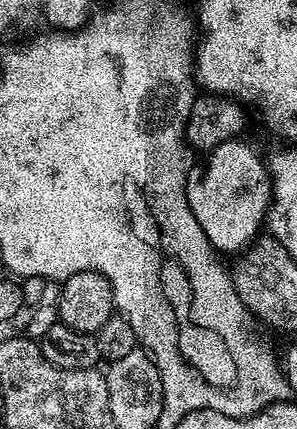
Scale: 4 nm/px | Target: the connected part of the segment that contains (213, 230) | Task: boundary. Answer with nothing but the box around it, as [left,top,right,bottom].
[180,126,270,252]

